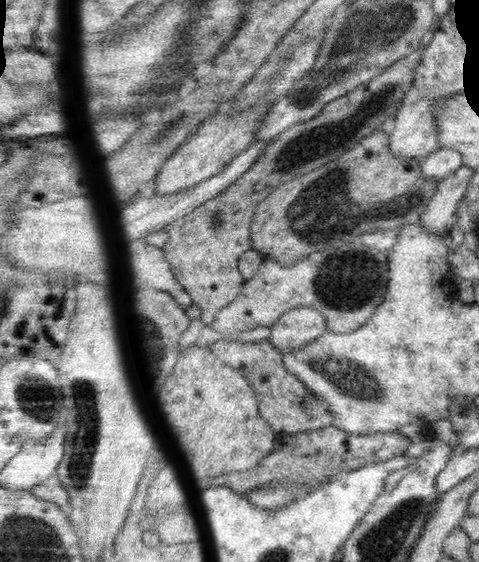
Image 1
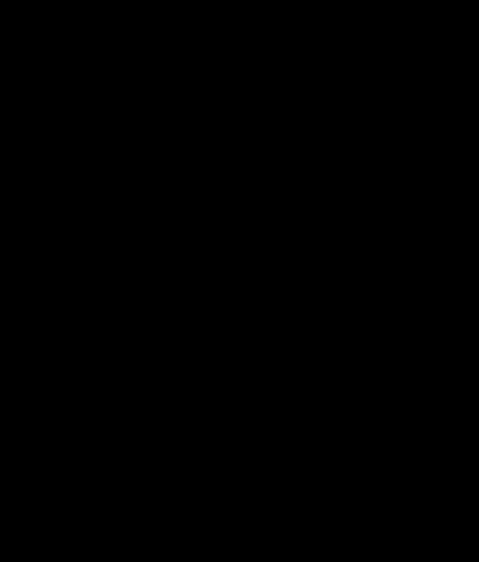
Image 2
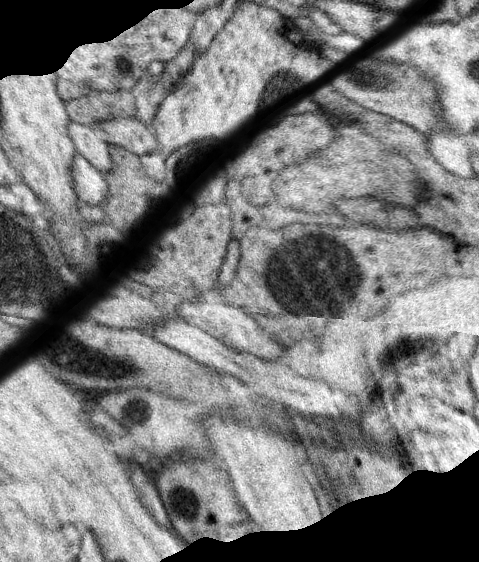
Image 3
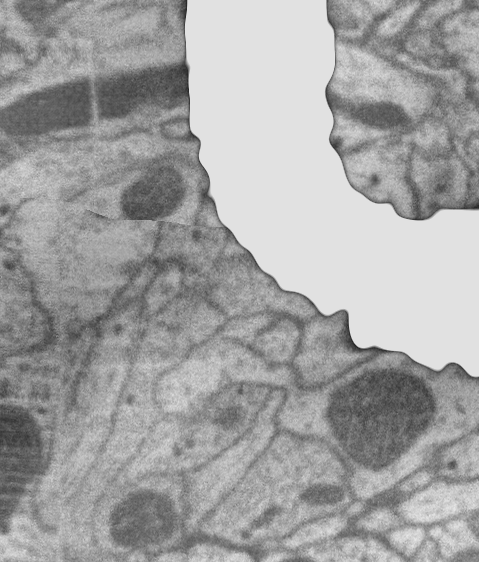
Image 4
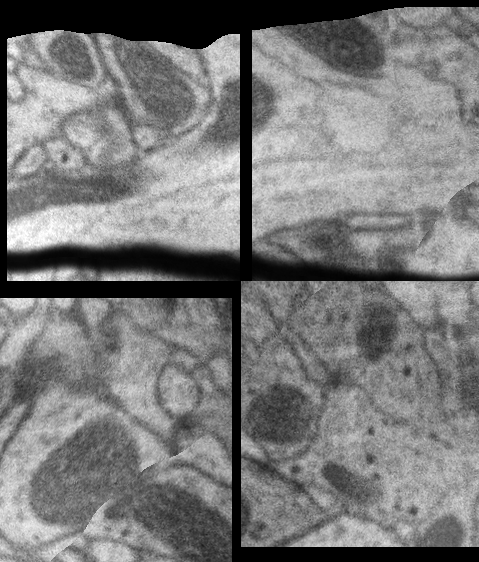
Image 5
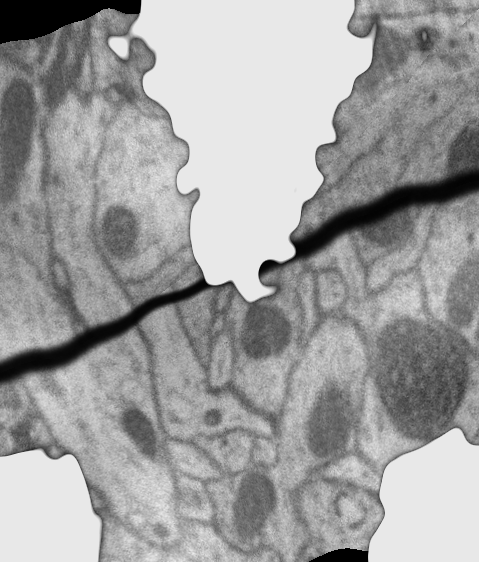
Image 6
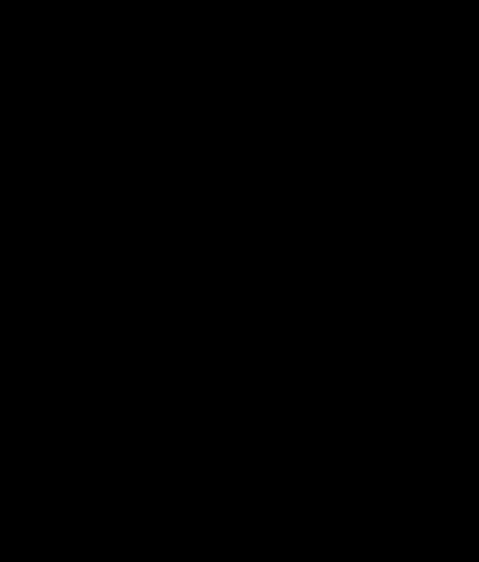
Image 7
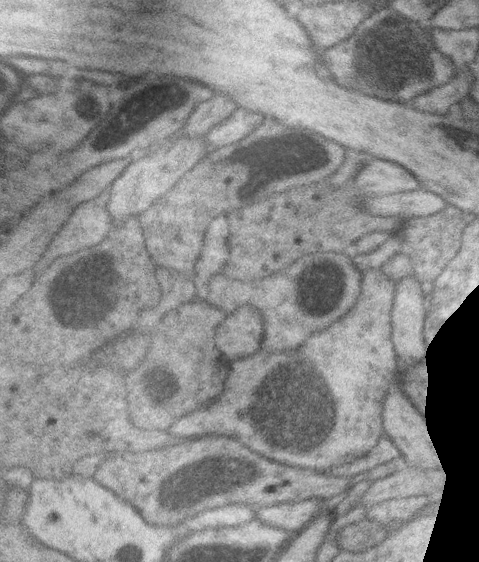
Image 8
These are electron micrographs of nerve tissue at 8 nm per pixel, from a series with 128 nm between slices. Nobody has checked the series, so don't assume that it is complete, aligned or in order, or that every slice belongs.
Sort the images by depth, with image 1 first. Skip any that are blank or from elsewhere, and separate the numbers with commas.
1, 3, 8, 5, 6, 4

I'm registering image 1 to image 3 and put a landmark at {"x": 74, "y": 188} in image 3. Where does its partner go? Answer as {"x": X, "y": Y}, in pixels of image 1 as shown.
{"x": 400, "y": 132}

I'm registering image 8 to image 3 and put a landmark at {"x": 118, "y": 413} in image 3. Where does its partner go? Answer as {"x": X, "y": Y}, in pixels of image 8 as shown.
{"x": 95, "y": 84}

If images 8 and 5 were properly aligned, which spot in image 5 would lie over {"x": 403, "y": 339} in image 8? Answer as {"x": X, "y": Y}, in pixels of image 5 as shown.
{"x": 12, "y": 372}

